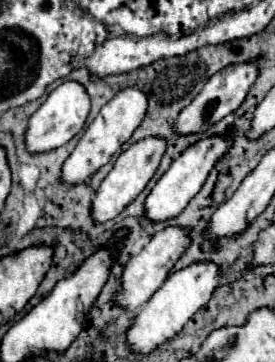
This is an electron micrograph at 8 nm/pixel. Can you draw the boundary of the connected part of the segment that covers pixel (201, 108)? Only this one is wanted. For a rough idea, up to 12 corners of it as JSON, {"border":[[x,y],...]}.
{"border":[[256,59],[226,65],[180,113],[180,135],[236,111],[258,77]]}

